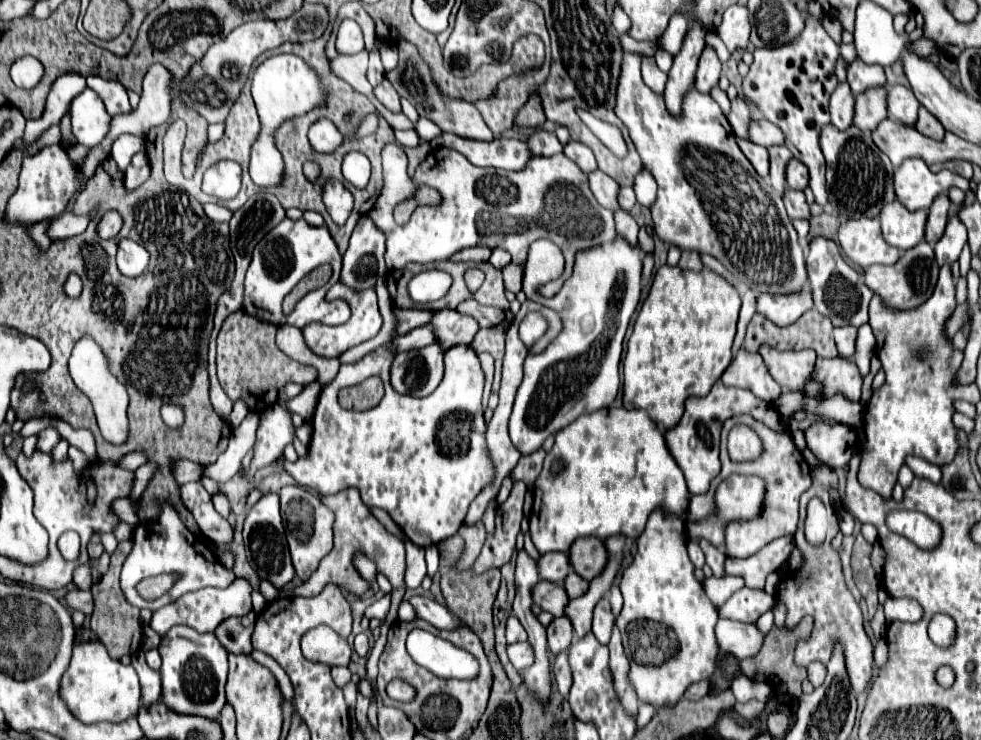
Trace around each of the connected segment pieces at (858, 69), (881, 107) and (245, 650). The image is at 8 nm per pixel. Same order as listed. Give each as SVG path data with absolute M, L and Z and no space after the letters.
M855 59L851 63L851 67L849 67L847 83L849 83L851 91L857 95L857 93L863 93L863 91L873 89L873 87L885 87L887 85L887 77L885 77L883 67L867 65L861 59Z
M867 91L867 95L855 97L853 125L861 131L873 131L887 117L887 91Z
M251 611L245 617L233 617L233 619L223 621L215 629L219 643L223 643L223 647L227 647L229 653L249 655L253 649L251 647L251 631L253 631L255 619L257 619L257 613Z

